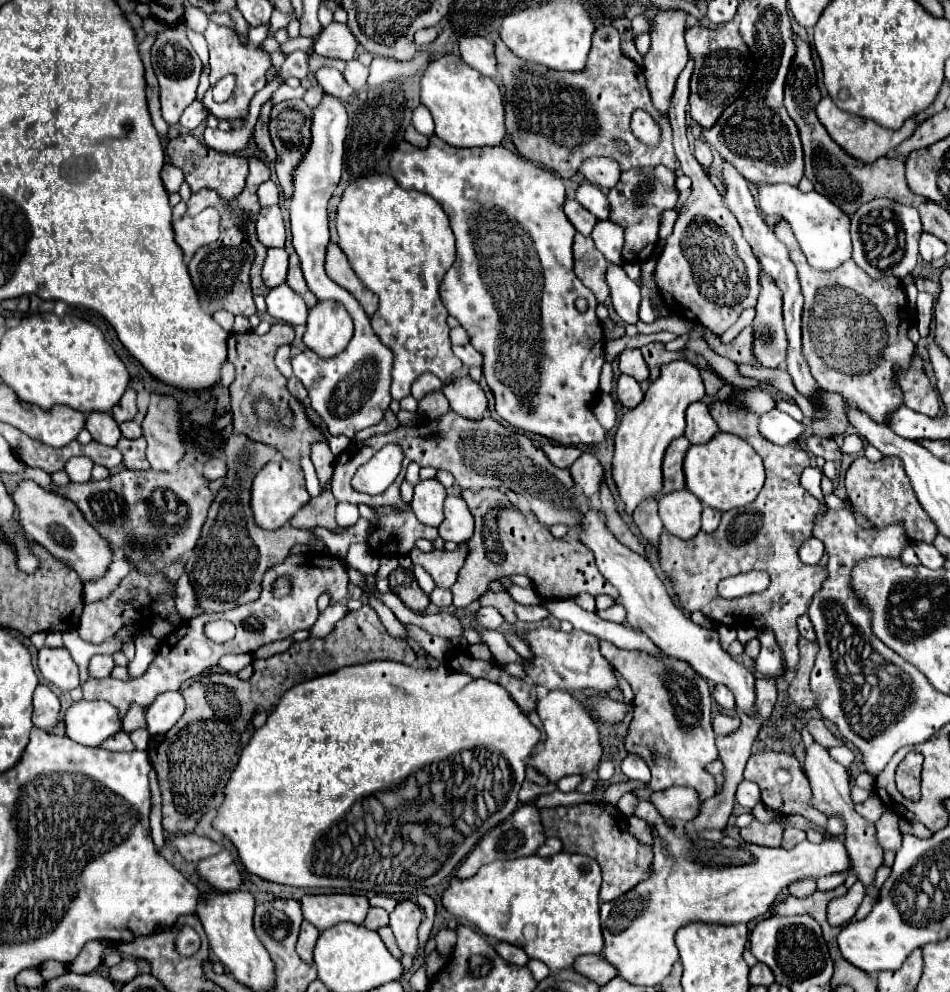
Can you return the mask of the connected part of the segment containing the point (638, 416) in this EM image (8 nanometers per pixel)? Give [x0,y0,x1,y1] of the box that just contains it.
[611,359,705,515]

